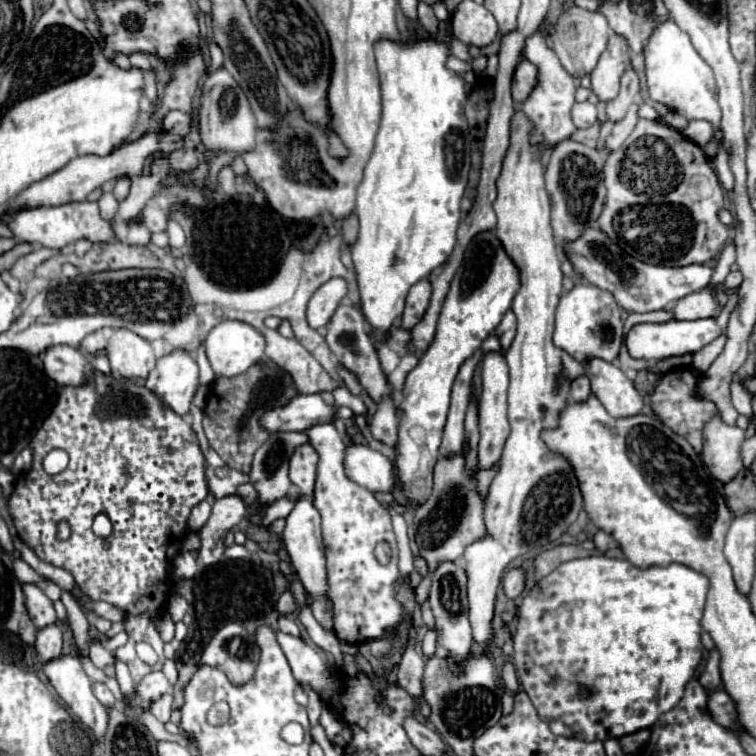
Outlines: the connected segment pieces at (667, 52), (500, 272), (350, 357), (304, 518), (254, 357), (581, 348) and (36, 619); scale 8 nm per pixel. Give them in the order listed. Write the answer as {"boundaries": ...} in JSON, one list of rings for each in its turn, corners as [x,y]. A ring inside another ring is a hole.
{"boundaries":[[[[672,20],[662,22],[654,28],[650,42],[644,48],[644,58],[646,58],[646,80],[648,80],[648,92],[650,98],[656,102],[666,104],[672,112],[692,118],[692,120],[708,120],[716,130],[712,144],[714,146],[704,146],[704,152],[708,158],[714,158],[718,154],[716,146],[722,140],[722,130],[720,130],[720,106],[718,106],[718,86],[714,80],[712,68],[698,56],[696,48],[692,46],[690,36],[678,28]]],[[[480,232],[478,236],[472,238],[472,242],[466,248],[464,262],[460,266],[462,270],[456,272],[454,282],[450,286],[450,292],[446,296],[446,302],[442,306],[440,318],[438,318],[438,328],[436,328],[436,338],[428,346],[428,350],[420,356],[418,366],[408,374],[406,384],[404,384],[404,400],[400,402],[400,428],[398,428],[398,458],[396,458],[396,468],[400,482],[404,484],[404,494],[408,500],[414,504],[422,504],[428,500],[432,492],[432,470],[438,458],[438,446],[442,440],[442,430],[446,424],[446,414],[450,406],[450,390],[454,384],[454,378],[468,360],[476,348],[486,340],[486,336],[500,324],[504,312],[510,308],[514,292],[518,292],[518,268],[514,268],[514,262],[510,256],[506,256],[506,250],[502,248],[500,240],[494,236],[494,232]]],[[[340,304],[334,312],[334,316],[330,318],[330,322],[326,324],[326,342],[328,342],[328,348],[332,350],[332,354],[338,358],[338,362],[350,370],[358,382],[362,384],[362,388],[368,392],[368,396],[378,404],[378,400],[382,400],[384,396],[390,396],[390,386],[388,386],[388,380],[386,380],[386,374],[382,372],[380,368],[380,362],[378,362],[378,354],[376,354],[376,348],[374,348],[374,342],[370,340],[370,334],[368,334],[368,328],[366,328],[366,320],[360,312],[360,308],[354,308],[354,306],[344,306]]],[[[300,496],[296,500],[294,510],[286,516],[286,526],[284,526],[284,534],[282,534],[286,552],[292,560],[292,566],[300,578],[300,582],[304,584],[304,588],[312,594],[314,604],[312,604],[312,614],[314,618],[320,622],[320,626],[328,632],[334,632],[334,622],[332,622],[332,606],[326,598],[326,558],[324,558],[324,544],[322,544],[322,532],[320,532],[320,512],[314,508],[312,500],[306,496]]],[[[224,320],[204,340],[208,360],[216,376],[238,376],[264,356],[266,340],[250,324]]],[[[580,282],[562,296],[556,308],[556,330],[554,330],[554,344],[558,348],[564,348],[570,356],[574,356],[580,362],[586,362],[590,358],[602,358],[612,362],[618,356],[622,340],[624,332],[622,332],[620,306],[616,304],[614,296],[610,296],[610,292],[604,292],[588,282]]],[[[26,584],[22,586],[26,602],[28,602],[28,614],[32,618],[32,622],[36,624],[36,628],[44,628],[48,624],[56,622],[56,612],[52,606],[52,600],[36,586]]]]}

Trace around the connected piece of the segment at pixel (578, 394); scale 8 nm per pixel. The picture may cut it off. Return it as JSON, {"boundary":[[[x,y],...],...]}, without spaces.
{"boundary":[[[578,376],[578,380],[572,380],[570,384],[570,398],[574,402],[584,402],[590,396],[590,382],[586,376]]]}

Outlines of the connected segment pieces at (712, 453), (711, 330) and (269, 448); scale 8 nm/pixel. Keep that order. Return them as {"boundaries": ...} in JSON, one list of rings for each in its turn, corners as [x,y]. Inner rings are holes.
{"boundaries":[[[[714,416],[704,426],[704,450],[702,460],[710,474],[722,484],[734,480],[734,476],[744,468],[740,446],[744,442],[744,430],[726,426],[720,416]]],[[[702,318],[702,320],[668,320],[662,324],[636,324],[626,334],[626,348],[632,358],[640,360],[664,360],[670,356],[682,356],[682,354],[694,354],[706,344],[710,344],[714,338],[718,338],[722,330],[718,328],[716,320]]],[[[272,432],[270,438],[254,454],[250,482],[260,494],[260,502],[272,504],[290,490],[288,466],[294,448],[308,442],[306,432]]]]}

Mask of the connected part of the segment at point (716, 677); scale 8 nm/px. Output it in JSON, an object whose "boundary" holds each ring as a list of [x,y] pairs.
{"boundary":[[[716,650],[710,652],[710,658],[706,662],[706,668],[704,668],[704,674],[700,676],[700,684],[706,688],[706,690],[716,690],[720,684],[722,684],[722,678],[720,678],[720,654]]]}

